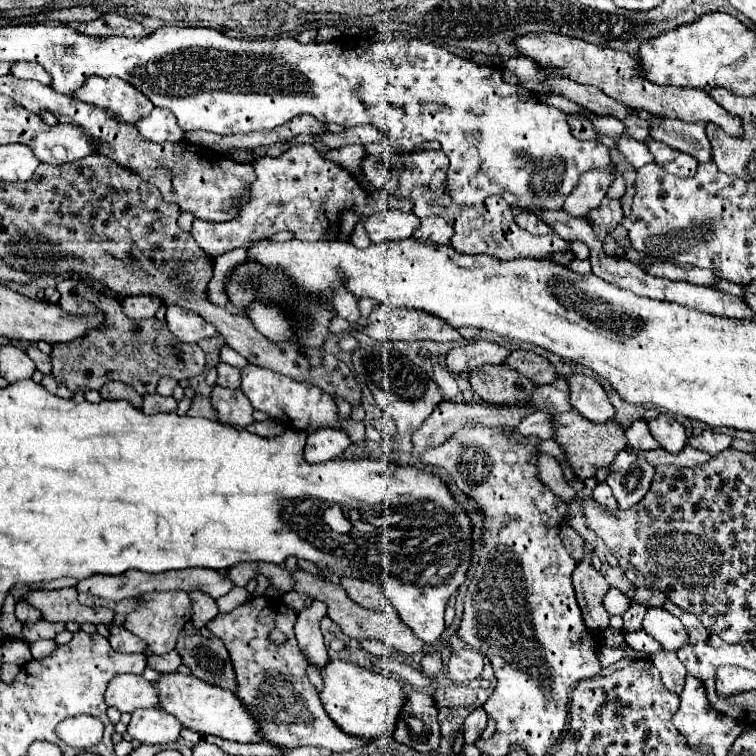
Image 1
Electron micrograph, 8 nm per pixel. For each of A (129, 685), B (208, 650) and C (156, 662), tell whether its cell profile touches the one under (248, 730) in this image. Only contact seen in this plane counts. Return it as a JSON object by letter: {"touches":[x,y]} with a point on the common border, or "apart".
{"A":{"touches":[157,693]},"B":{"touches":[210,683]},"C":{"touches":[168,672]}}

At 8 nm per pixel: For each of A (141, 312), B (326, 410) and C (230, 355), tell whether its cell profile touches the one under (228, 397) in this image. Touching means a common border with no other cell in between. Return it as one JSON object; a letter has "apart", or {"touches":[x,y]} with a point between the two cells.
{"A":"apart","B":{"touches":[247,399]},"C":"apart"}

